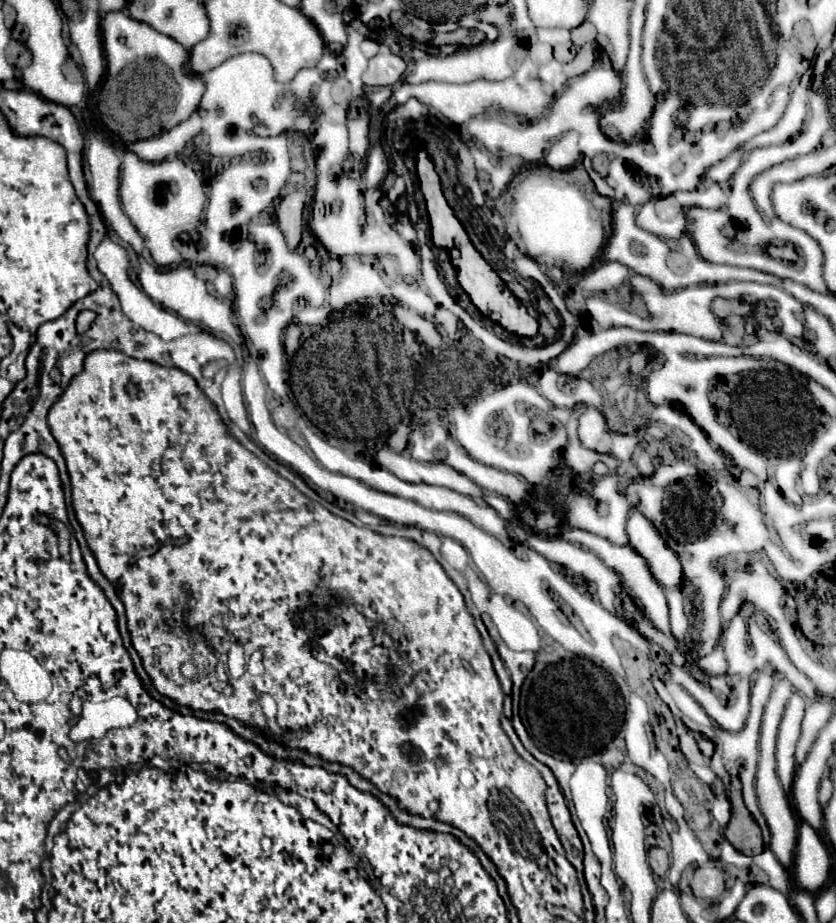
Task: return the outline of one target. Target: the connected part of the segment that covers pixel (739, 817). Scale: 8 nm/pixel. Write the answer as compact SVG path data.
M737 776L731 778L729 784L729 800L731 800L731 822L725 830L725 838L733 848L743 852L745 856L755 856L763 852L763 836L755 820L741 798L741 782Z

